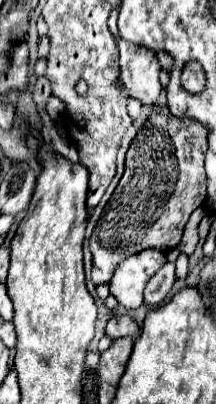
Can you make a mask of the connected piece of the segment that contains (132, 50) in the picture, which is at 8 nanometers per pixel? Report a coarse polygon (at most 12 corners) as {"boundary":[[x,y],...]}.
{"boundary":[[117,39],[121,81],[143,105],[161,93],[155,53]]}

